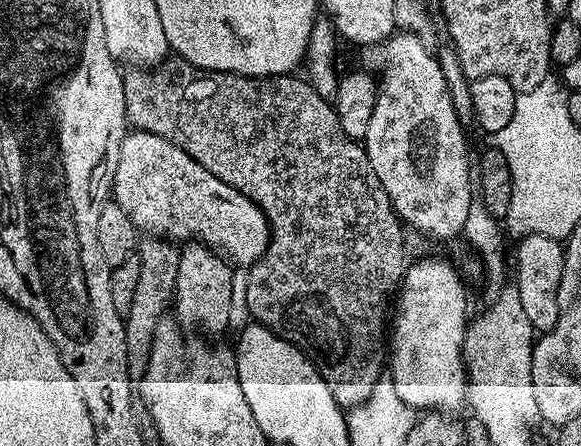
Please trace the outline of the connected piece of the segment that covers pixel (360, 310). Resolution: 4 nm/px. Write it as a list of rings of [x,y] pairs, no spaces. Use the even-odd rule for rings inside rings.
[[[167,58],[157,65],[156,70],[150,70],[147,76],[141,76],[141,71],[130,70],[124,76],[124,98],[126,99],[126,122],[131,129],[139,132],[151,132],[160,138],[164,138],[168,142],[172,142],[176,146],[180,146],[180,150],[186,151],[196,162],[200,162],[201,166],[210,166],[208,162],[212,160],[208,152],[210,144],[220,144],[220,142],[228,142],[226,150],[238,148],[242,152],[248,154],[274,154],[274,160],[288,160],[290,156],[290,166],[288,166],[288,220],[284,218],[276,218],[276,222],[270,223],[270,244],[267,246],[266,253],[253,264],[249,265],[246,276],[246,308],[251,312],[253,319],[257,323],[263,324],[269,332],[275,332],[277,336],[283,336],[289,344],[295,344],[296,347],[306,357],[308,357],[319,374],[324,378],[324,382],[328,382],[328,386],[332,390],[332,398],[336,398],[336,402],[343,410],[351,410],[361,408],[366,400],[372,394],[372,390],[376,386],[376,382],[383,379],[384,365],[388,360],[388,313],[392,308],[392,297],[399,291],[402,278],[406,274],[408,267],[408,259],[406,260],[406,240],[402,237],[404,224],[399,219],[397,212],[394,211],[392,202],[388,198],[388,194],[384,190],[384,186],[380,186],[380,178],[376,178],[376,174],[372,170],[372,162],[368,162],[368,154],[365,147],[359,141],[352,140],[344,134],[342,127],[338,122],[338,114],[334,110],[334,105],[327,97],[322,96],[313,88],[309,79],[302,78],[297,80],[297,75],[287,74],[285,76],[260,76],[262,82],[262,100],[286,100],[286,104],[282,104],[282,108],[286,108],[286,112],[260,112],[254,107],[247,106],[242,112],[241,119],[250,122],[259,116],[270,116],[270,120],[274,120],[274,116],[282,116],[282,120],[286,120],[286,124],[298,124],[298,132],[230,132],[235,126],[236,118],[234,118],[234,88],[248,90],[257,79],[256,76],[237,76],[231,72],[204,72],[200,68],[194,67],[186,60],[181,58]],[[256,144],[268,144],[270,150],[250,150],[256,148]]]

